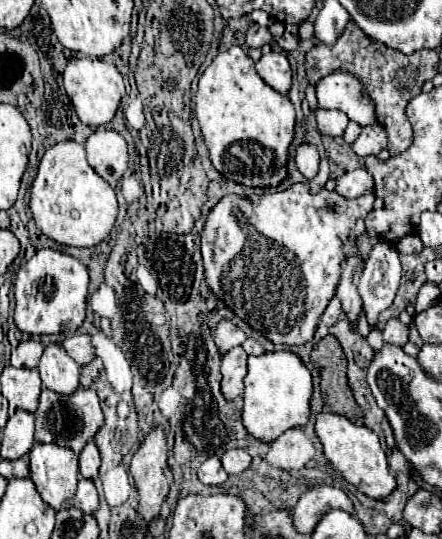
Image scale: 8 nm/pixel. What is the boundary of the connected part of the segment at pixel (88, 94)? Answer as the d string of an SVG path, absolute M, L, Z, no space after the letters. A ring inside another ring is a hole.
M72 59L64 69L64 87L66 93L78 113L78 119L86 125L106 125L112 121L120 99L124 95L124 81L118 69L112 63L106 63L102 59Z

